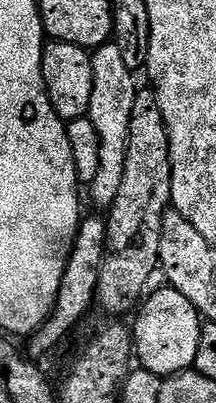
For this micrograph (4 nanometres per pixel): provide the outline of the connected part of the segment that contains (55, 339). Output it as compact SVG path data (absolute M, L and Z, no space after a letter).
M85 215L80 221L80 229L72 247L72 253L66 266L66 274L62 278L60 293L52 311L52 317L30 337L33 357L44 356L52 352L80 323L88 311L93 311L98 286L98 274L102 270L102 262L106 254L106 238L108 237L108 221L103 215Z

